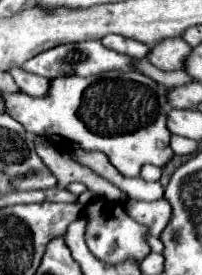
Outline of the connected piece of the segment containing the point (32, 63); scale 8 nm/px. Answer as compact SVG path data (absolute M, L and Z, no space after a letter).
M90 40L90 42L78 42L78 44L66 44L66 46L56 46L52 50L46 50L34 58L30 58L22 68L26 72L44 76L48 80L58 78L58 76L90 76L90 74L102 74L110 70L134 70L134 58L126 54L118 54L114 50L108 50L102 46L100 40Z

